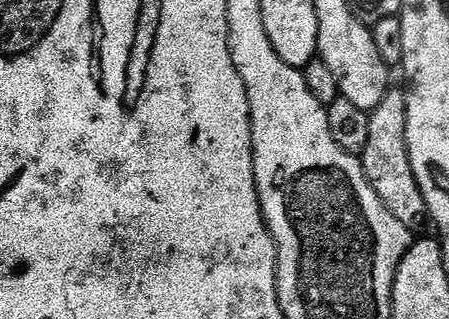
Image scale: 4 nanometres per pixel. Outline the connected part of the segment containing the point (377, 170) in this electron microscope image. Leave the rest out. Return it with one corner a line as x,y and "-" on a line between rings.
389,92
376,110
371,111
368,122
368,139
362,155
362,169
372,191
384,205
384,209
397,223
412,226
415,222
425,221
426,207
424,197
416,183
410,164
406,144
406,120
408,104
403,93

